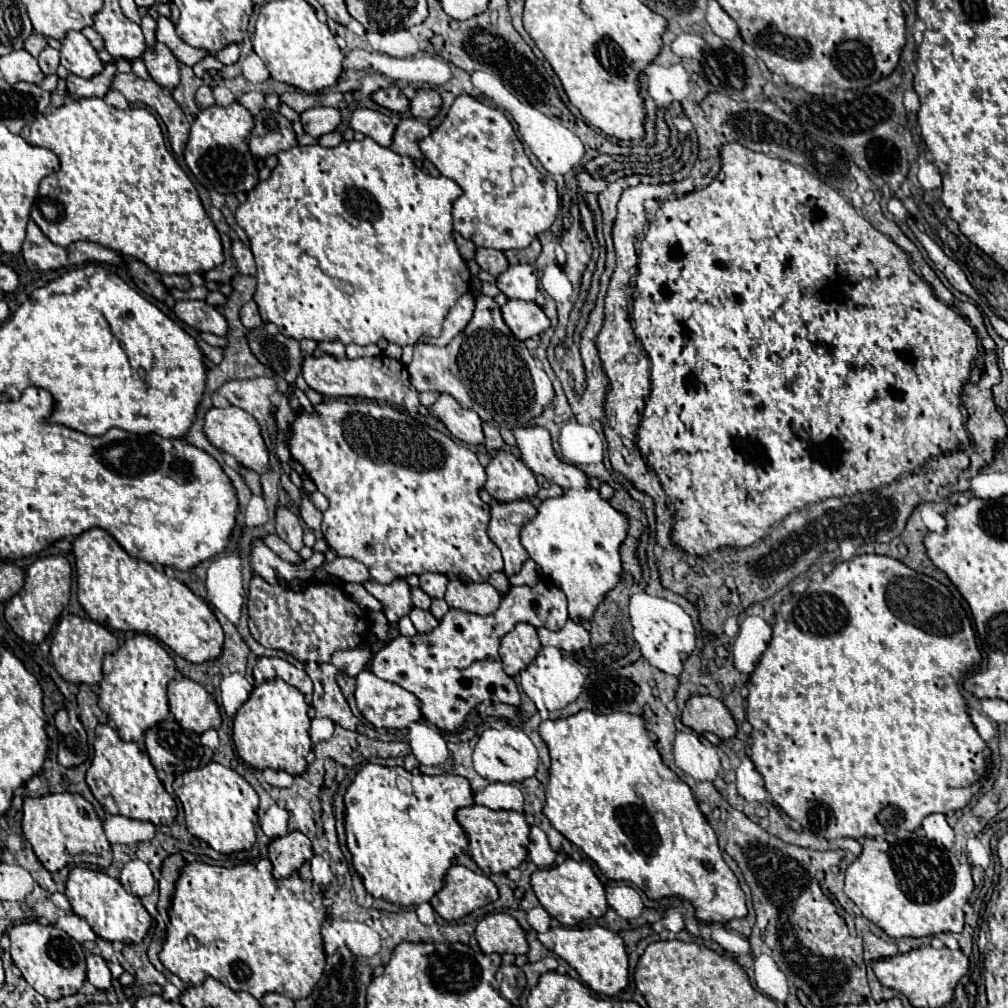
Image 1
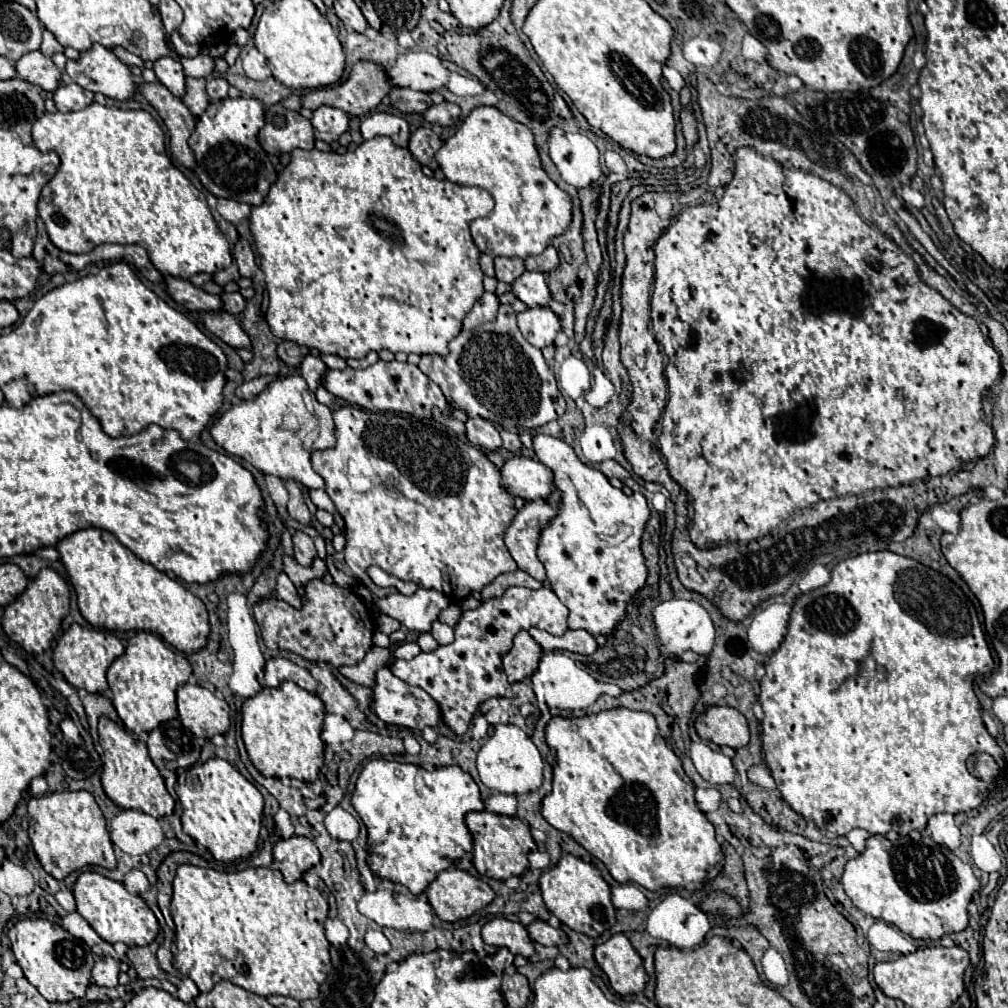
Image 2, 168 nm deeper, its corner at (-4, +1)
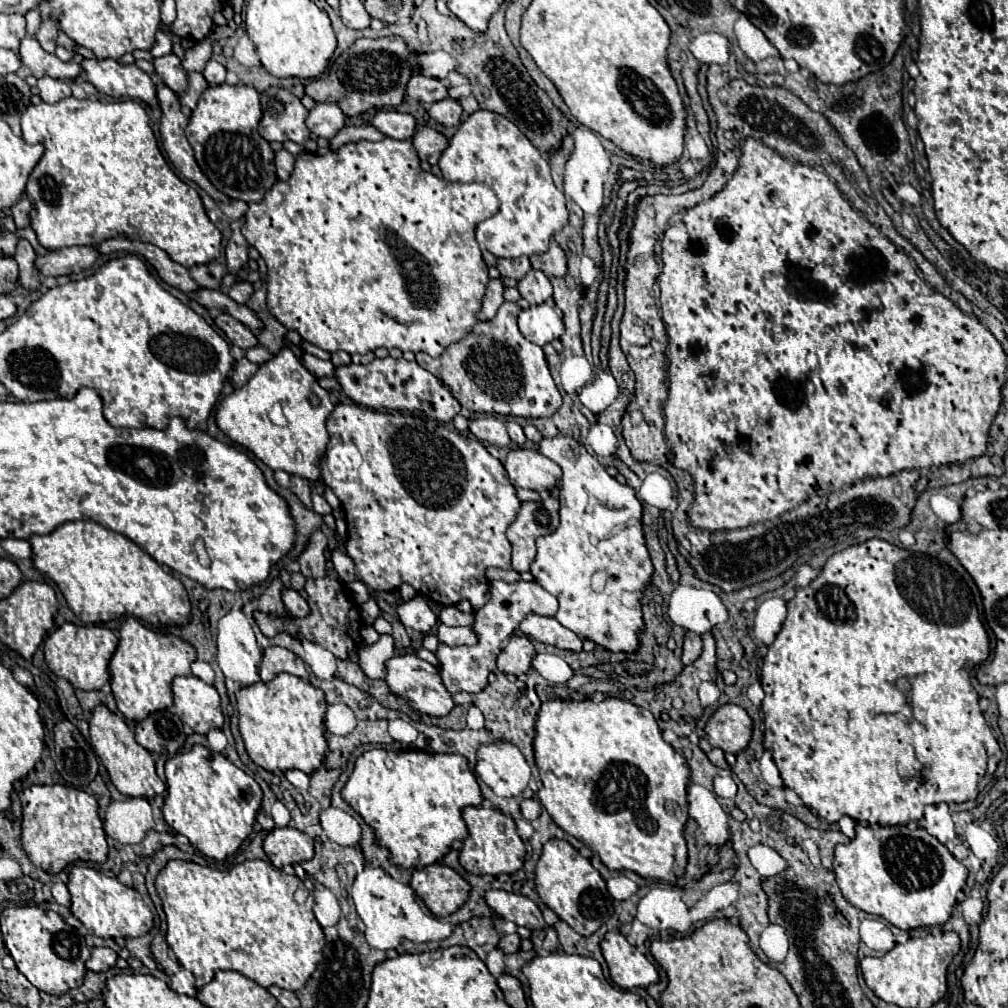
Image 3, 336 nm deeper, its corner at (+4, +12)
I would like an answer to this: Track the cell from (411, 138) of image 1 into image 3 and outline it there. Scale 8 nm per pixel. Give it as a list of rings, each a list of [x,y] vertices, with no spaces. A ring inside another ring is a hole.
[[[420,126],[412,138],[414,148],[420,156],[420,160],[426,160],[430,164],[438,164],[440,154],[444,152],[444,148],[448,148],[448,138],[428,126]]]

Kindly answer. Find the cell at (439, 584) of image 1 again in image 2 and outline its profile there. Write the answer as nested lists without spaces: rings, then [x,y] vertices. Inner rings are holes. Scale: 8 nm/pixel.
[[[420,587],[414,595],[388,595],[374,603],[380,613],[390,615],[412,631],[424,633],[430,631],[432,621],[438,619],[438,613],[450,605],[448,597],[436,589]]]

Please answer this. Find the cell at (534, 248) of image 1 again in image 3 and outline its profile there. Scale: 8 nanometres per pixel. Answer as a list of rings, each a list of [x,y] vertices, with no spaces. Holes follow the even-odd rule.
[[[552,240],[550,242],[550,250],[544,254],[534,254],[530,256],[532,268],[544,272],[546,276],[554,276],[554,278],[564,278],[568,274],[568,260],[566,260],[566,252],[562,250],[562,246]]]

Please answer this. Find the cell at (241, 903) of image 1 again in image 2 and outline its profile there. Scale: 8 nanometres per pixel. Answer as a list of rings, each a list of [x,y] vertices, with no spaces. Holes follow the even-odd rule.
[[[178,865],[178,871],[176,871],[172,885],[174,885],[174,897],[172,897],[170,911],[172,911],[174,925],[176,925],[176,945],[178,945],[178,953],[174,955],[174,967],[184,977],[190,977],[200,991],[210,991],[220,979],[226,979],[226,981],[232,981],[234,985],[238,985],[246,991],[252,991],[260,997],[284,995],[284,997],[296,999],[296,1001],[318,997],[320,983],[326,979],[326,975],[332,970],[331,945],[328,943],[328,939],[324,937],[324,921],[328,917],[328,901],[318,889],[310,887],[304,879],[298,879],[294,883],[286,883],[282,879],[282,873],[278,869],[270,869],[270,867],[252,867],[252,869],[244,869],[244,871],[224,873],[224,871],[204,869],[204,867],[196,867],[196,865]]]

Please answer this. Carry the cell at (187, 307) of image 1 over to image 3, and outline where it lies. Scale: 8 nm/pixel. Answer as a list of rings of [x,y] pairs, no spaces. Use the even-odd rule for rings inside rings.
[[[220,314],[220,316],[216,316],[214,322],[216,322],[216,326],[228,336],[228,340],[230,340],[232,344],[236,344],[238,348],[248,350],[248,348],[254,348],[254,346],[258,344],[254,332],[250,332],[242,322],[234,320],[230,314]]]

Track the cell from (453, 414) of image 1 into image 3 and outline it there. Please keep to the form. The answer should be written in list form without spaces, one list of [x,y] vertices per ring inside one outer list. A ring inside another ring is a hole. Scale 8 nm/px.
[[[482,416],[470,420],[470,432],[484,444],[494,444],[498,448],[506,448],[512,444],[506,432],[506,424],[496,416]]]

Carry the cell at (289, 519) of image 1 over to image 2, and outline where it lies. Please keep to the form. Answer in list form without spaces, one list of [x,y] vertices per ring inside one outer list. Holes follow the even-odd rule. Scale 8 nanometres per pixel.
[[[294,531],[292,543],[294,543],[294,557],[296,557],[296,561],[300,565],[310,565],[310,561],[316,557],[316,549],[314,549],[312,537],[306,535],[304,531]]]

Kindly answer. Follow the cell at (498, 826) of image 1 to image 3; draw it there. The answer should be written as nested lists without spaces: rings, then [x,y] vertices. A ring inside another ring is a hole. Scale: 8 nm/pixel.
[[[468,806],[462,810],[462,818],[468,826],[470,840],[474,846],[464,846],[460,850],[460,864],[470,874],[516,874],[524,864],[524,842],[516,832],[516,824],[510,816],[502,814],[496,808],[484,808],[484,806]]]

